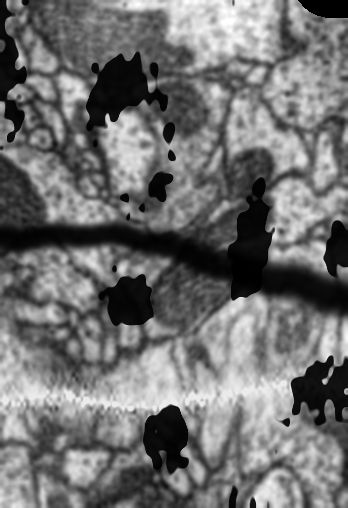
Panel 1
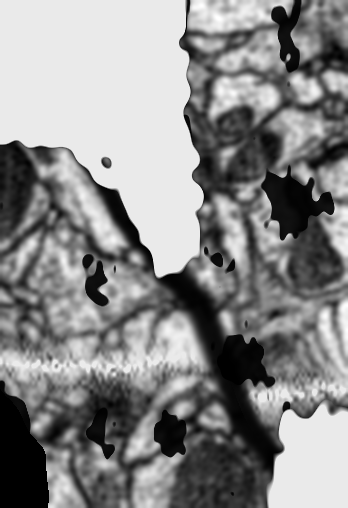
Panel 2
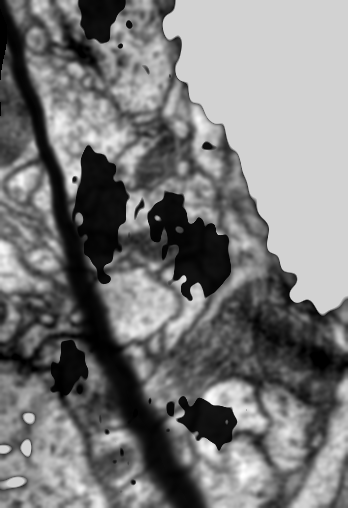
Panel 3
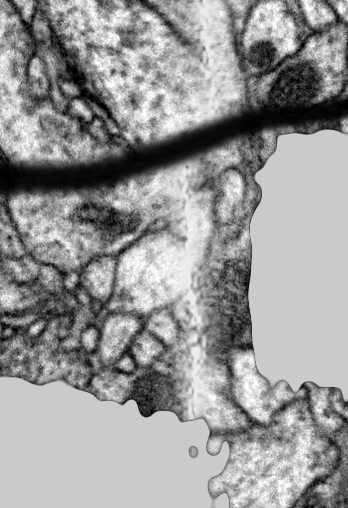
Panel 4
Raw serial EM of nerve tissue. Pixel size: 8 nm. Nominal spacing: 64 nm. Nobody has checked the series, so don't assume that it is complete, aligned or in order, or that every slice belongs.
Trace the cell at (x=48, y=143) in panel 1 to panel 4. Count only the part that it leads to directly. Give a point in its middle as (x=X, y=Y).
(x=39, y=86)

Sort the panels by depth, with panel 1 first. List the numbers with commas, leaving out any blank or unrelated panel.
1, 2, 3, 4

